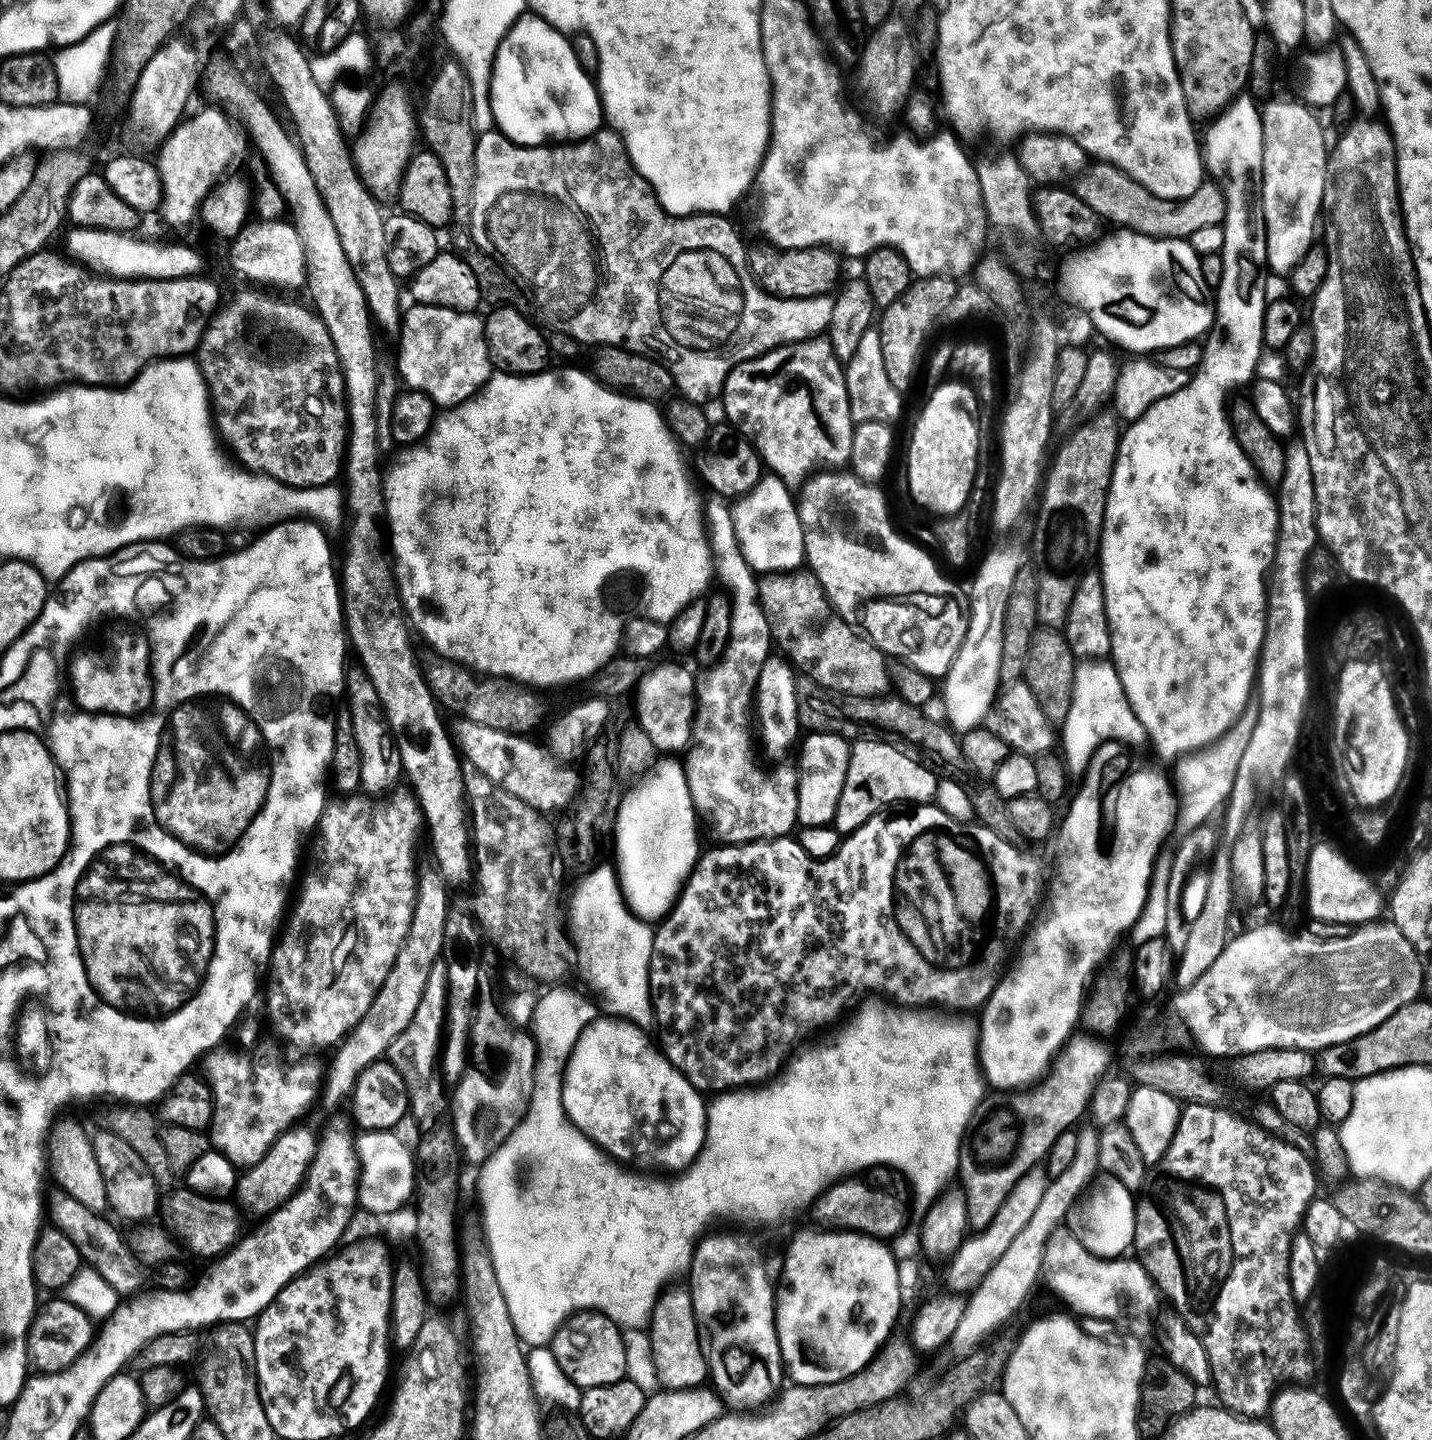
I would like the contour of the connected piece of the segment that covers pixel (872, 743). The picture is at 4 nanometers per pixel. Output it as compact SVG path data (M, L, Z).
M861 739L852 744L850 770L846 776L846 790L842 802L838 802L838 814L834 828L847 838L868 820L881 815L893 806L928 806L935 801L940 780L924 764L912 756L899 752L892 744L880 740Z

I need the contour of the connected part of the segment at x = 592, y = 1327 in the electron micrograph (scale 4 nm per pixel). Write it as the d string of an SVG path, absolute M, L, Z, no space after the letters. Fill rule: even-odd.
M582 1312L560 1327L550 1345L558 1366L566 1370L570 1379L582 1390L614 1386L629 1379L628 1348L624 1345L625 1333L601 1312Z

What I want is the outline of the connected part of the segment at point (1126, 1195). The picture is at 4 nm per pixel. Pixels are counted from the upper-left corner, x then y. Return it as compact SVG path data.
M1106 1173L1097 1175L1084 1201L1073 1209L1068 1228L1083 1248L1100 1259L1118 1258L1135 1245L1136 1200L1122 1181Z

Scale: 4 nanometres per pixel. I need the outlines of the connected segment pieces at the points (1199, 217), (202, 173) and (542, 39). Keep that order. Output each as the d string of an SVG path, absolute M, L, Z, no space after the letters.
M1097 163L1083 177L1080 186L1078 195L1084 199L1086 206L1090 206L1090 210L1094 210L1094 214L1098 214L1101 221L1108 223L1109 220L1116 224L1112 226L1120 230L1155 236L1158 240L1188 240L1195 232L1204 232L1212 224L1210 213L1196 212L1195 199L1177 202L1158 198L1110 164Z
M217 107L208 108L198 113L194 118L189 117L176 127L175 131L161 145L163 146L160 158L156 160L160 177L164 184L164 202L162 217L174 228L184 228L197 219L204 201L209 197L221 180L227 175L230 164L237 152L244 148L231 122Z
M525 14L497 50L490 87L492 116L498 131L523 148L587 140L601 127L602 101L597 85L584 73L568 40L541 16Z

